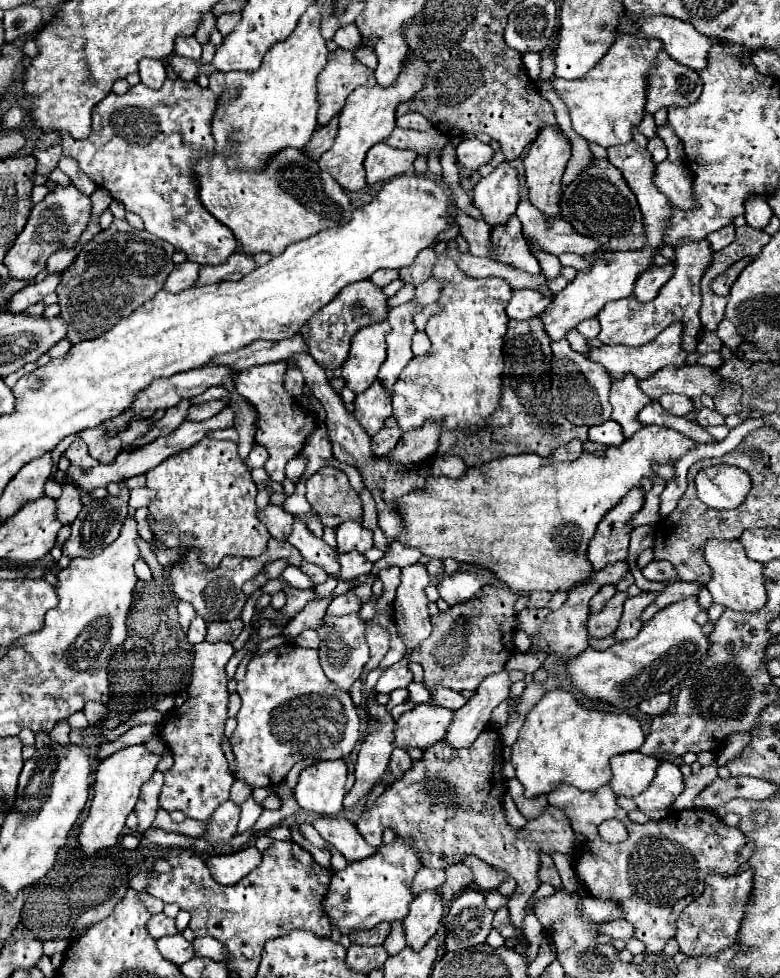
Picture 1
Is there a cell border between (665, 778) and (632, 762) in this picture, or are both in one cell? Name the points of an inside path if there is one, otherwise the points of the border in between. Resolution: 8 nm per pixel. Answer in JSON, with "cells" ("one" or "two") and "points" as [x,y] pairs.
{"cells":"two","points":[[633,798],[642,793],[642,791],[645,791],[647,786],[652,783],[660,766],[661,759]]}

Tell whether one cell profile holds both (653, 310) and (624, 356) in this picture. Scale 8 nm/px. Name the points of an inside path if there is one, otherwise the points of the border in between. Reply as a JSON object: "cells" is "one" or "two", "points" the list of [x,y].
{"cells":"two","points":[[603,344],[639,347],[653,341],[666,327],[673,324],[681,324],[683,326],[682,347],[685,352],[689,353]]}

